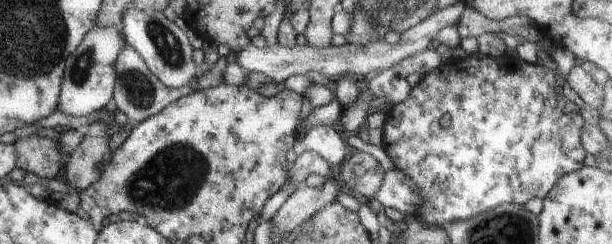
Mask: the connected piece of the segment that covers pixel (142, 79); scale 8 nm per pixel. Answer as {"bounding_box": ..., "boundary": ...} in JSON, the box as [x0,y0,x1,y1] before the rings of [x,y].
{"bounding_box":[111,45,196,124],"boundary":[[[127,45],[118,53],[118,57],[114,59],[114,66],[112,69],[114,69],[114,73],[116,73],[116,79],[114,79],[113,95],[111,99],[114,100],[114,105],[117,110],[123,113],[131,124],[144,121],[144,119],[162,111],[168,103],[190,94],[190,89],[192,89],[190,85],[196,81],[196,78],[194,78],[192,81],[188,81],[188,84],[180,88],[165,87],[146,68],[144,61],[140,59],[138,53]]]}

